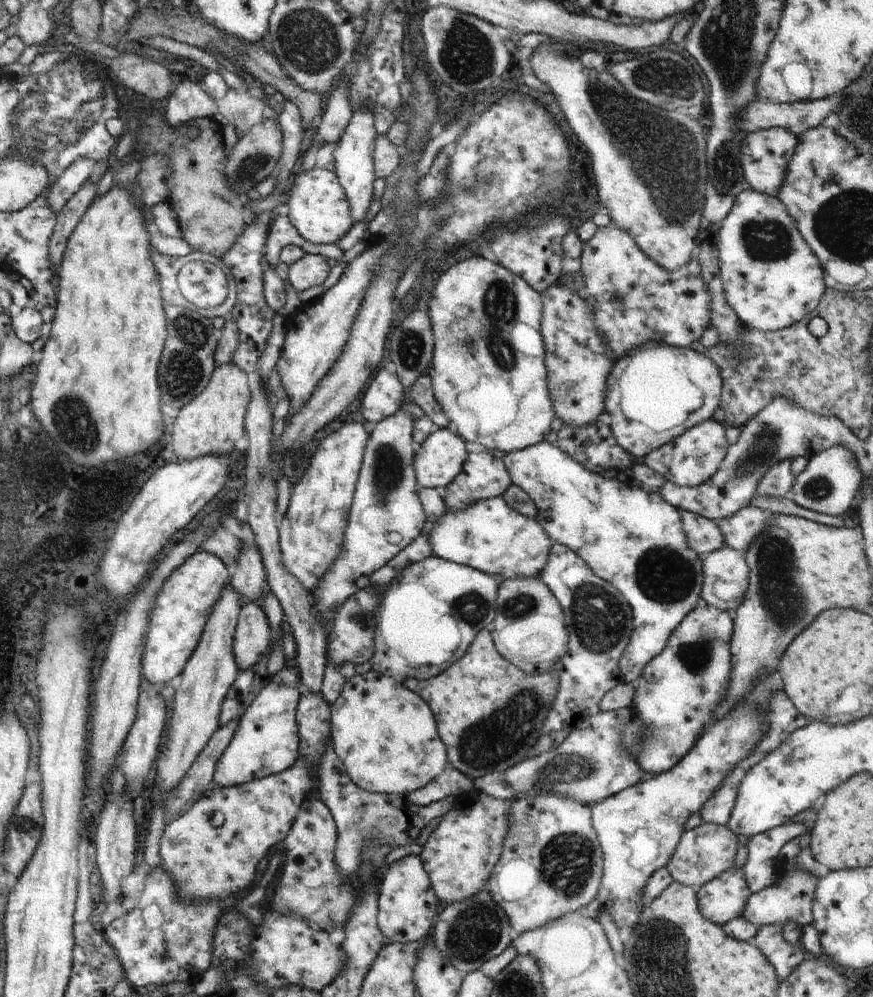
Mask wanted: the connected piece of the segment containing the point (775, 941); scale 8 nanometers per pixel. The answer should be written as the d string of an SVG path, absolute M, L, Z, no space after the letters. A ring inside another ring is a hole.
M778 926L758 927L758 934L750 942L756 946L774 966L779 981L784 981L790 972L808 957L801 945L792 946L783 938L783 928Z

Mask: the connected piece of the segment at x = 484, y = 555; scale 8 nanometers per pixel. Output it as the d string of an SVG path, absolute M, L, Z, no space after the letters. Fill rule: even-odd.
M501 496L474 502L462 510L446 510L430 530L430 548L435 556L480 570L500 583L505 579L539 577L553 544L538 522L510 508Z

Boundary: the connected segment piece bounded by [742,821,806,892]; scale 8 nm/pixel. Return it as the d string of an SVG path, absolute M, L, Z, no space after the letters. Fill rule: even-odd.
M794 821L748 840L748 861L742 870L750 891L758 892L776 884L776 860L779 859L780 850L804 832L806 826Z

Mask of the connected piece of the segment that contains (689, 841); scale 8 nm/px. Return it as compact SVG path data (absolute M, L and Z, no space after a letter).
M704 823L693 830L685 830L673 858L665 868L670 872L673 881L698 889L706 882L714 880L724 870L735 866L737 848L737 836L730 832L724 823Z

